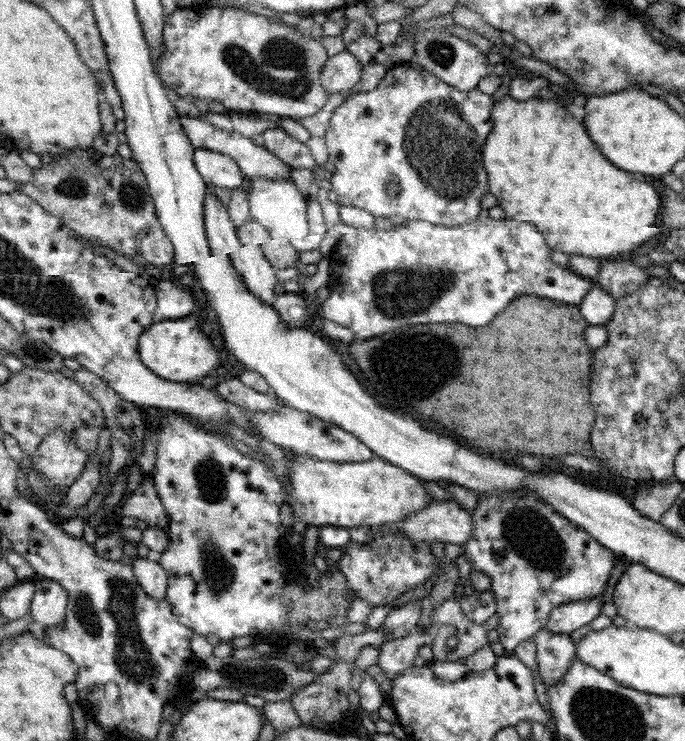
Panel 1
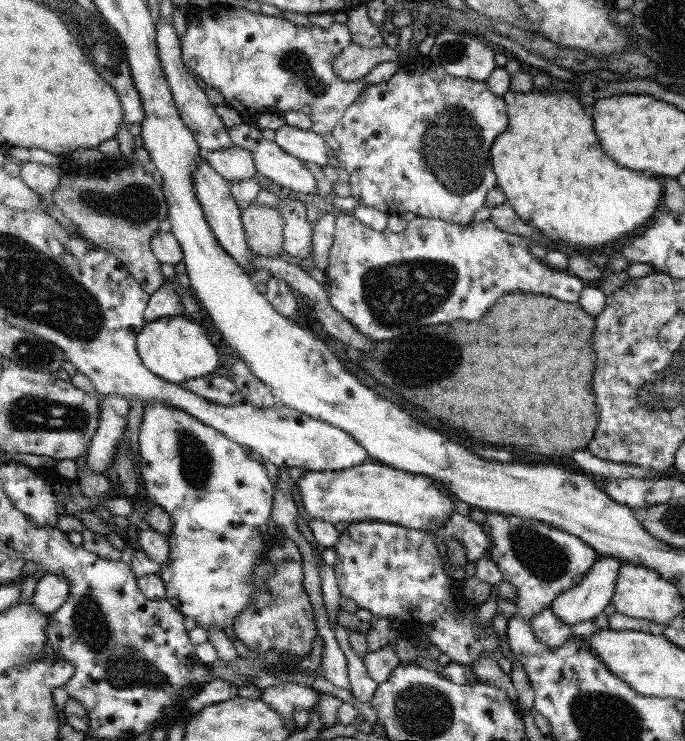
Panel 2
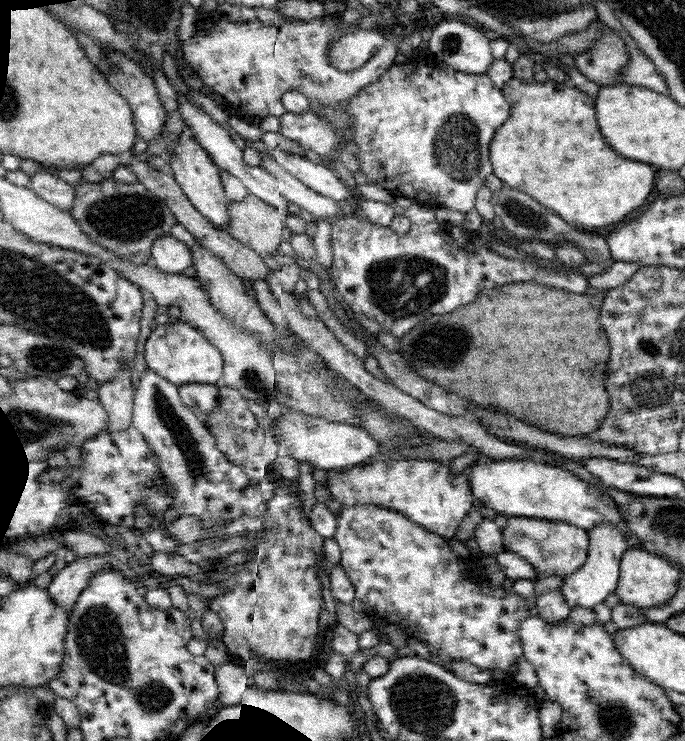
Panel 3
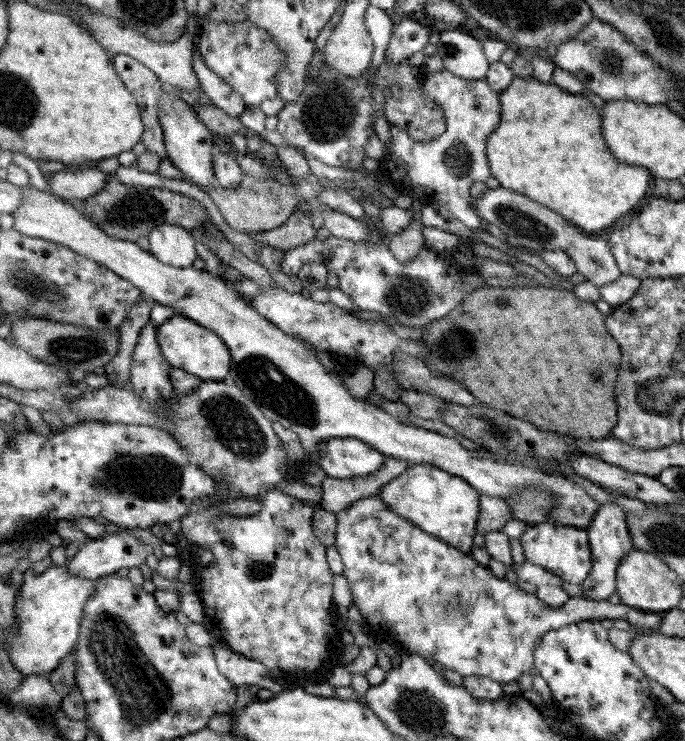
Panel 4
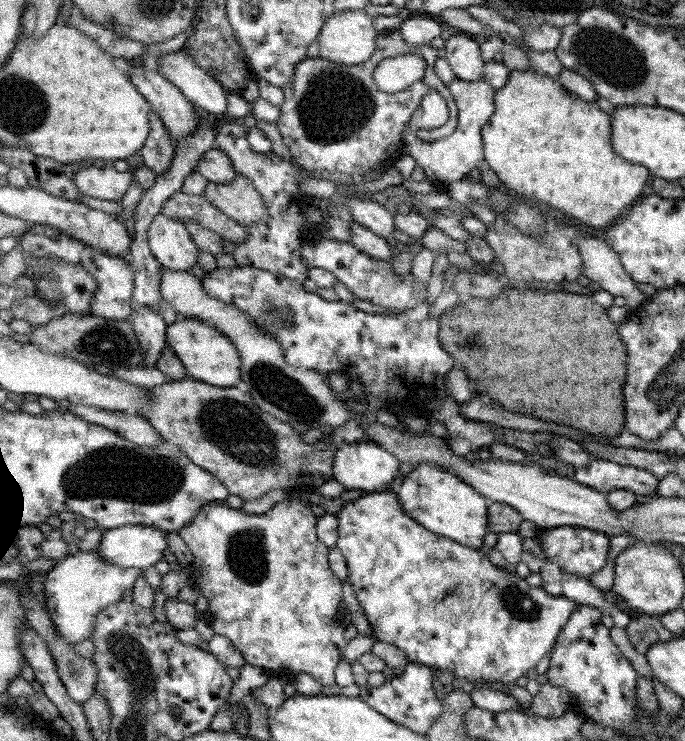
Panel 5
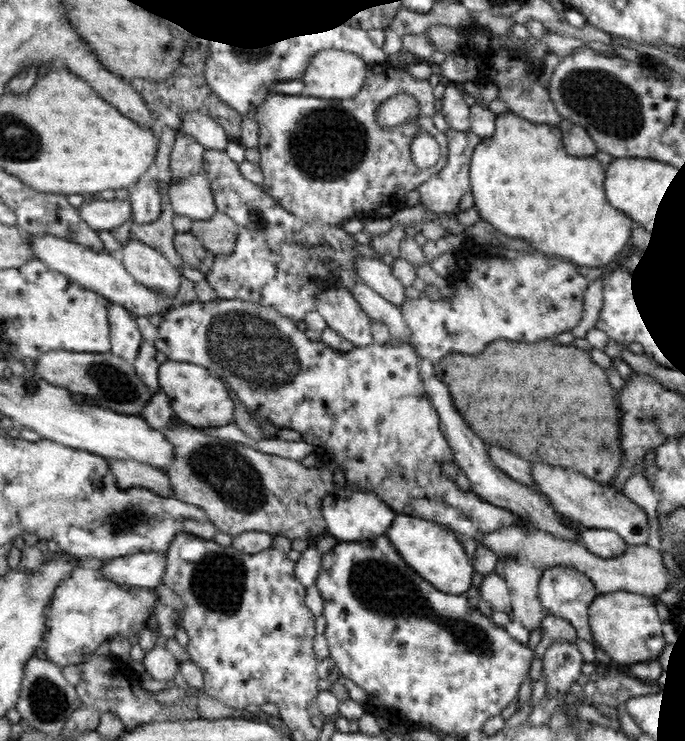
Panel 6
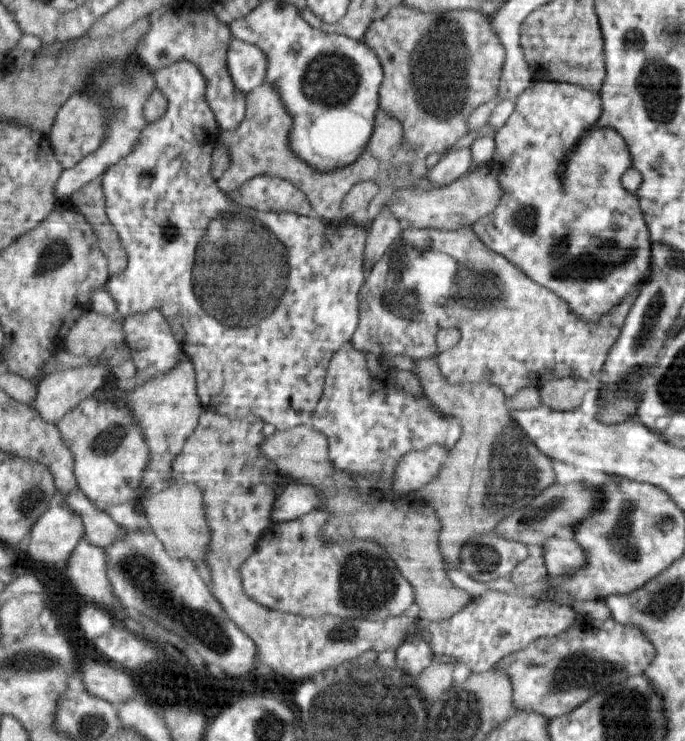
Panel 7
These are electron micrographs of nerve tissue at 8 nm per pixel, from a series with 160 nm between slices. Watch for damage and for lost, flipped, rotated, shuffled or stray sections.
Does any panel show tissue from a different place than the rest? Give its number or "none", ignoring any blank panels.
7

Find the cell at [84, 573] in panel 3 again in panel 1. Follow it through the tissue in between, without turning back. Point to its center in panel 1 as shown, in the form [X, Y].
[50, 606]

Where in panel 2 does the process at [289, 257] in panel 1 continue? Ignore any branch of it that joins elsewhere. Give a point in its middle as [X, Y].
[263, 224]

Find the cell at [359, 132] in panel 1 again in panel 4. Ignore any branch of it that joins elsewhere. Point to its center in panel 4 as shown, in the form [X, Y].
[444, 168]

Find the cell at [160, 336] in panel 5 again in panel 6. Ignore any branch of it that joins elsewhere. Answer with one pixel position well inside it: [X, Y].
[126, 343]

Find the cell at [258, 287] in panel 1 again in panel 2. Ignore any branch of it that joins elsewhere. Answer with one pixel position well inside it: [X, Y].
[215, 194]

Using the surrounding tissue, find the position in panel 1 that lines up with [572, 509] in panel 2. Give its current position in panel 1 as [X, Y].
[581, 509]

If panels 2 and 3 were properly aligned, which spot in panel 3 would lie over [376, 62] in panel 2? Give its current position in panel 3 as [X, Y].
[376, 54]

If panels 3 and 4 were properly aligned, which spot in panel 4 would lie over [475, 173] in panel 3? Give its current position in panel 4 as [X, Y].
[475, 181]

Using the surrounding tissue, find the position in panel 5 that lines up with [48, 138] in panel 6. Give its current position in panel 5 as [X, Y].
[60, 107]

